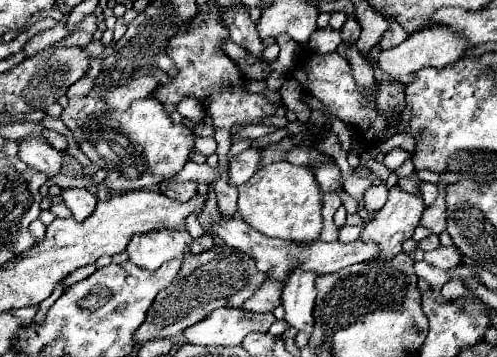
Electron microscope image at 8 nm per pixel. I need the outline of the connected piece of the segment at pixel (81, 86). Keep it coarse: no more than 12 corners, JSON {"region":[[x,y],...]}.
{"region":[[82,77],[66,91],[66,97],[86,97],[94,79]]}

